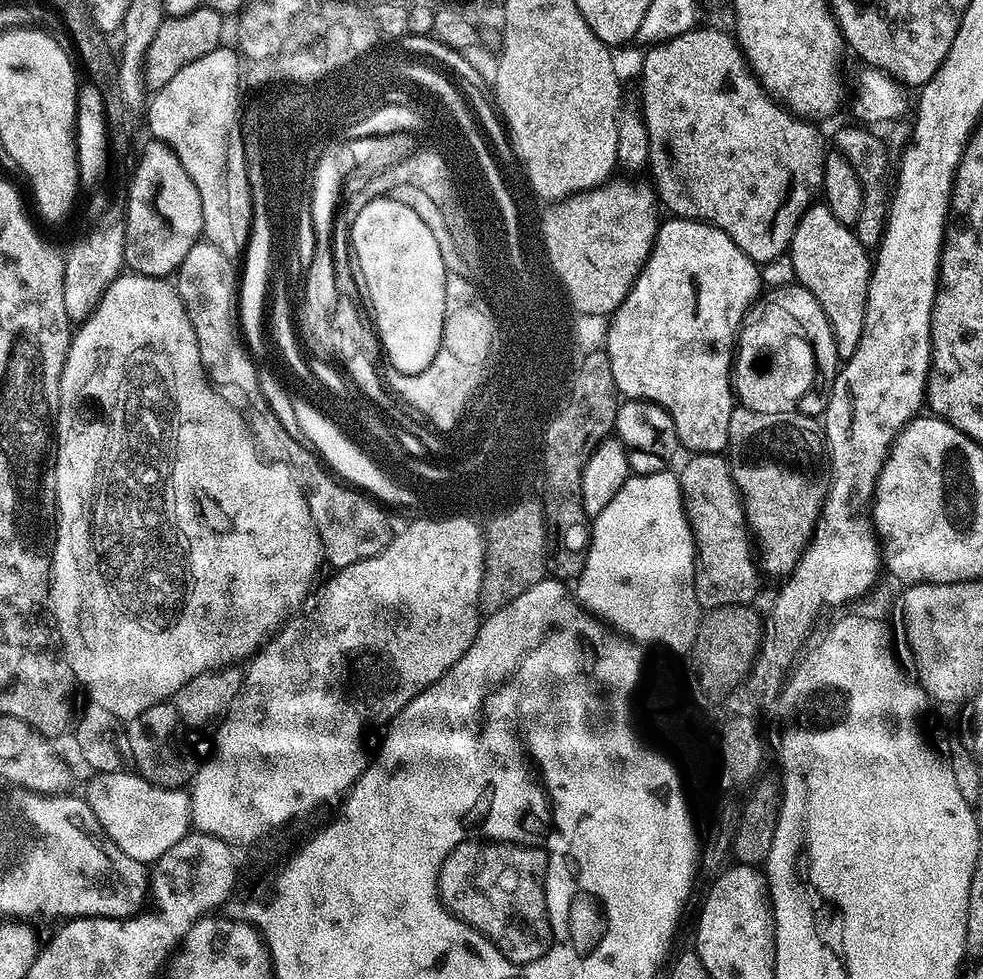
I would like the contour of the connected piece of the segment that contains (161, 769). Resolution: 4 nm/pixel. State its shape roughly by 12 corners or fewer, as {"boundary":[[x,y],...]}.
{"boundary":[[170,702],[127,721],[135,771],[170,789],[191,785],[198,760],[176,745]]}

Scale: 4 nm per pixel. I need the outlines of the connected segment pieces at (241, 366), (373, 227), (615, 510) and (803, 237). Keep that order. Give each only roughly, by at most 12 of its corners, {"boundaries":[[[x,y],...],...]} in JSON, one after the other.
{"boundaries":[[[198,242],[174,273],[216,384],[252,380],[238,268]],[[400,200],[351,224],[383,355],[417,376],[446,314],[442,250]],[[672,470],[591,521],[575,597],[688,654],[702,609]],[[823,202],[790,249],[841,361],[862,342],[870,252]]]}

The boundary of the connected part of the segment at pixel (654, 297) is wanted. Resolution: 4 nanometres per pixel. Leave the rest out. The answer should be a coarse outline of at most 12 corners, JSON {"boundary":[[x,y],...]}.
{"boundary":[[668,218],[610,317],[617,393],[728,447],[756,261]]}

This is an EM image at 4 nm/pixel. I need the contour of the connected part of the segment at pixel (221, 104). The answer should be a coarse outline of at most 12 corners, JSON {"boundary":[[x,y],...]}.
{"boundary":[[221,46],[151,93],[151,135],[210,192],[212,126],[238,120],[242,60]]}

